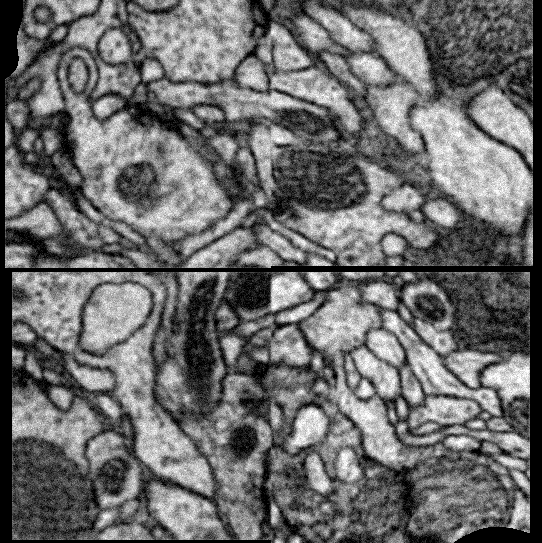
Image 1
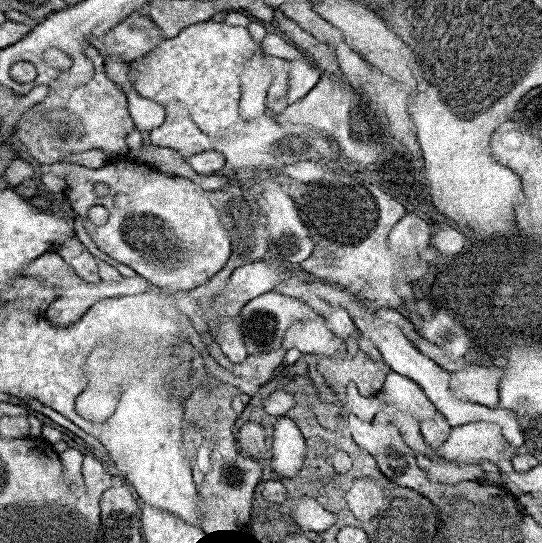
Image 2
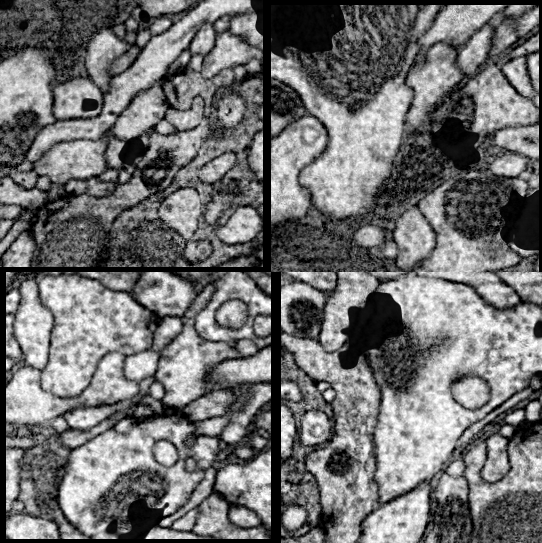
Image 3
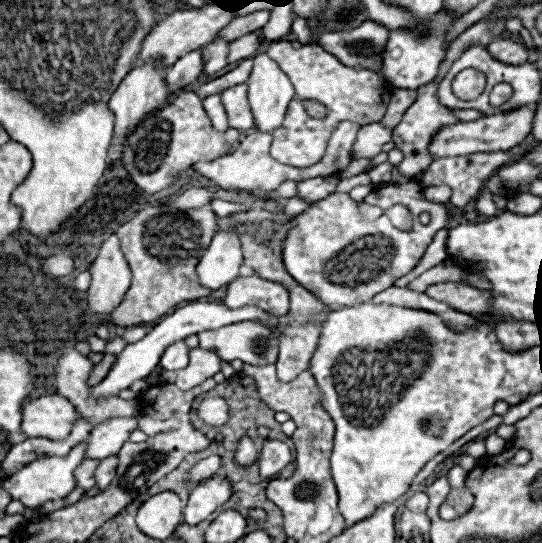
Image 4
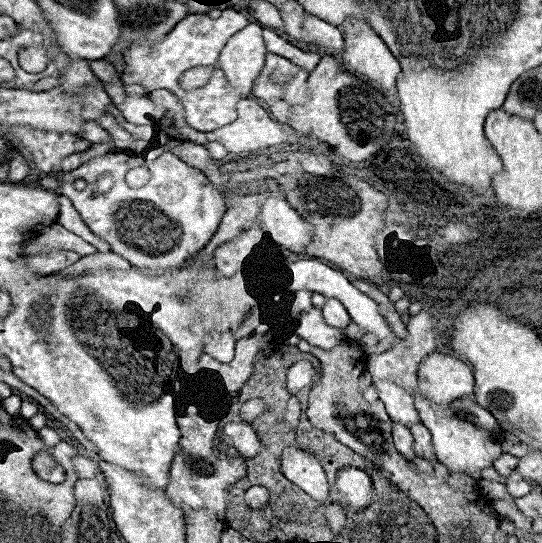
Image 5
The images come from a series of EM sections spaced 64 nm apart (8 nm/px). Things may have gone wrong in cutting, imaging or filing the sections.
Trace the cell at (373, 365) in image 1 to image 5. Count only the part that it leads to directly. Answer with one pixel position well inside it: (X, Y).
(403, 439)

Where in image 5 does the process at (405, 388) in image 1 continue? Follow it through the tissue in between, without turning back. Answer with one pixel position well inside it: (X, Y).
(425, 447)

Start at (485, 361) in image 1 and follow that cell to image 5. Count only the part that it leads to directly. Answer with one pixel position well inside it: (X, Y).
(440, 379)

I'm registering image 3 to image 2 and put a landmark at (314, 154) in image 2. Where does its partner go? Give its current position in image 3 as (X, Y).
(507, 147)

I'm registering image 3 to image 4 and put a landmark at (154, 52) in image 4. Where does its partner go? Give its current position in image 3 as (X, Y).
(452, 23)

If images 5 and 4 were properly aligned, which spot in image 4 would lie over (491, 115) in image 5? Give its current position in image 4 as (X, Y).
(21, 145)

